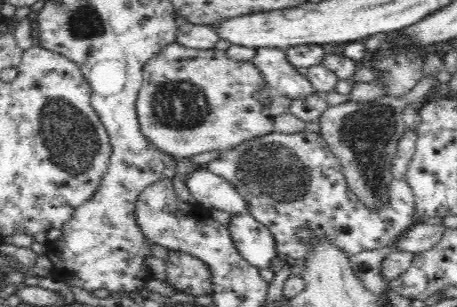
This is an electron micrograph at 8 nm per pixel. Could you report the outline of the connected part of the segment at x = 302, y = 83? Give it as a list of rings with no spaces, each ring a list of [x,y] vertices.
[[[276,47],[260,48],[251,61],[265,77],[274,97],[288,97],[290,100],[313,95],[320,97],[321,93],[313,88],[310,80],[288,63],[286,52]]]

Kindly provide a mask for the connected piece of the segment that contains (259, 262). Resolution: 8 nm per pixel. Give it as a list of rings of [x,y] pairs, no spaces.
[[[231,213],[227,225],[238,252],[254,266],[268,268],[278,255],[274,235],[250,213]]]

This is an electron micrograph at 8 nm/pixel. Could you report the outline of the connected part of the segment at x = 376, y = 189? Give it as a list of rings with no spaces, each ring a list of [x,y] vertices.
[[[422,77],[402,98],[384,96],[374,102],[344,102],[338,106],[329,106],[318,118],[320,134],[327,142],[329,149],[338,159],[342,173],[346,177],[348,188],[358,200],[370,210],[380,210],[390,202],[390,182],[392,182],[392,162],[396,159],[396,148],[400,136],[404,134],[405,125],[402,120],[406,106],[417,106],[420,99],[431,94],[431,87],[437,86],[434,77]]]

